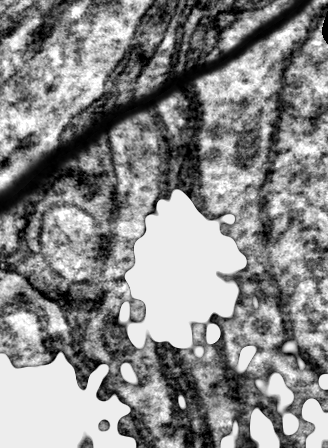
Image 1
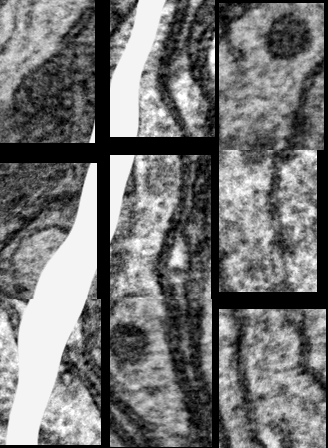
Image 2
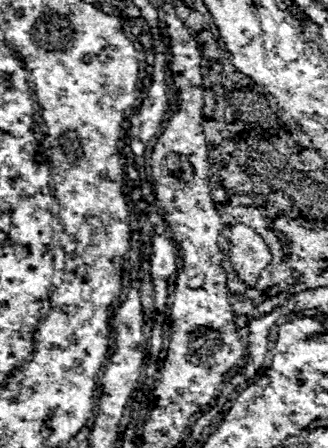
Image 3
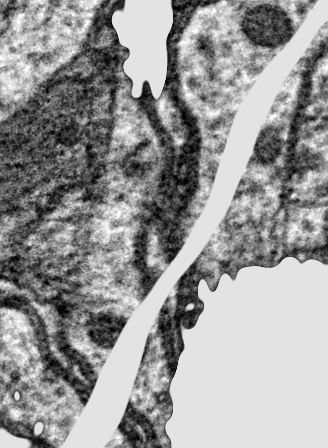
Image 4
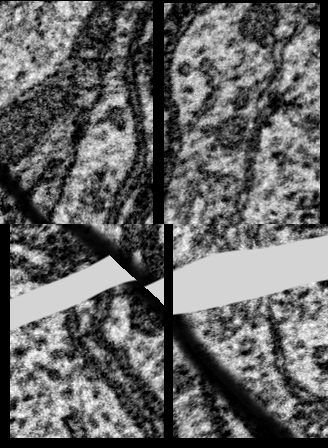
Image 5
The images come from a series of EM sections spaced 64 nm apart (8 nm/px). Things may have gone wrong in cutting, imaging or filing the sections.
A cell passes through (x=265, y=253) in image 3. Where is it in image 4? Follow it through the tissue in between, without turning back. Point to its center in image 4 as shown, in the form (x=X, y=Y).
(x=61, y=242)

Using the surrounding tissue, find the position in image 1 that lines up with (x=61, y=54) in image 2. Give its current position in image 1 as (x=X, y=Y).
(x=107, y=93)

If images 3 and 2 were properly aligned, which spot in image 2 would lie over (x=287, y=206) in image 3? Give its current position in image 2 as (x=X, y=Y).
(x=12, y=209)

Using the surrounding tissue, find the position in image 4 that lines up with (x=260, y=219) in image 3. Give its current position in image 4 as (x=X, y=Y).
(x=55, y=211)

